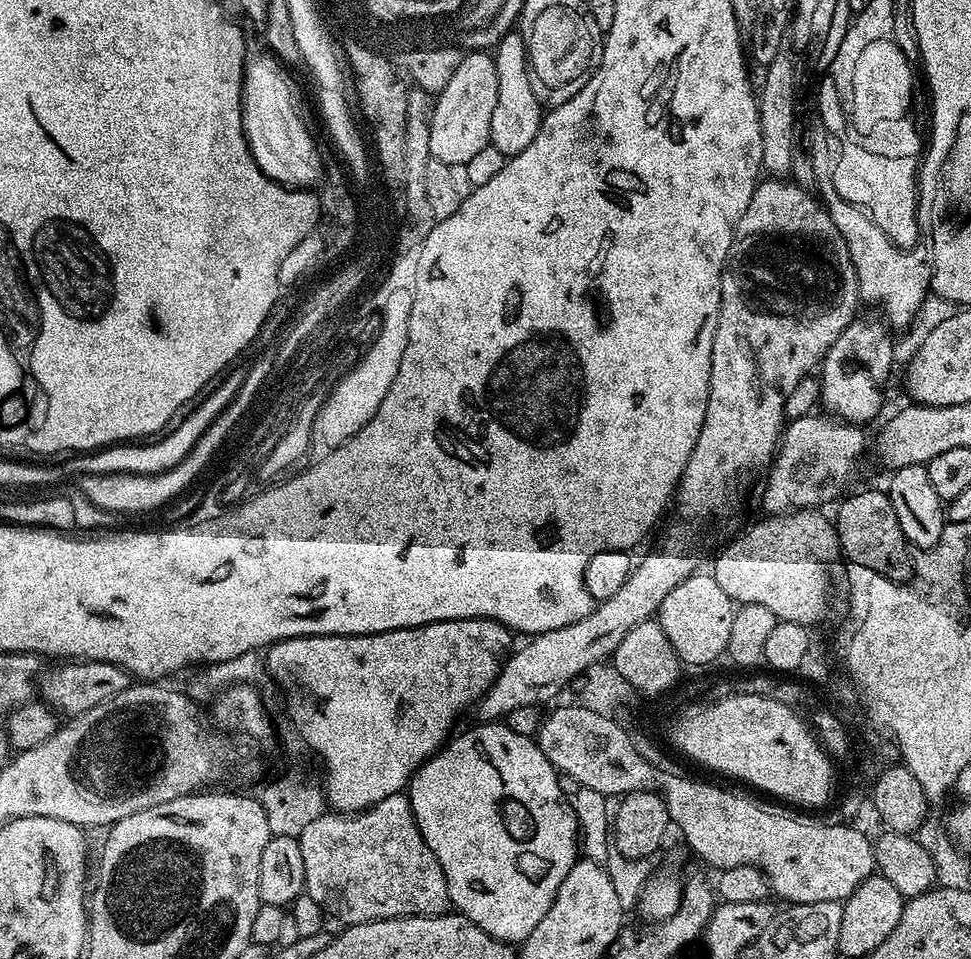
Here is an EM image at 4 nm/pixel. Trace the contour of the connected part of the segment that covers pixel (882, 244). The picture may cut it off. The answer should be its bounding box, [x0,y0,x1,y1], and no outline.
[814,171,932,329]

